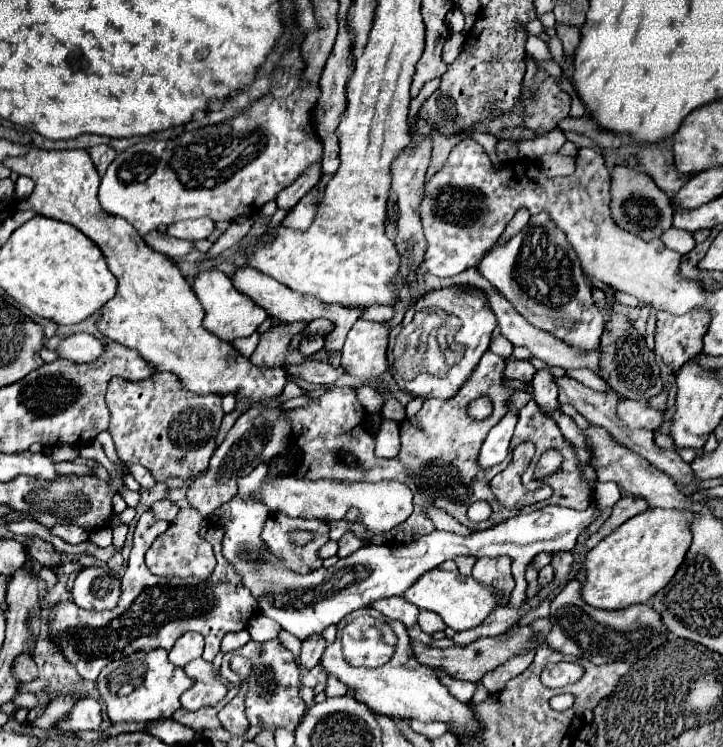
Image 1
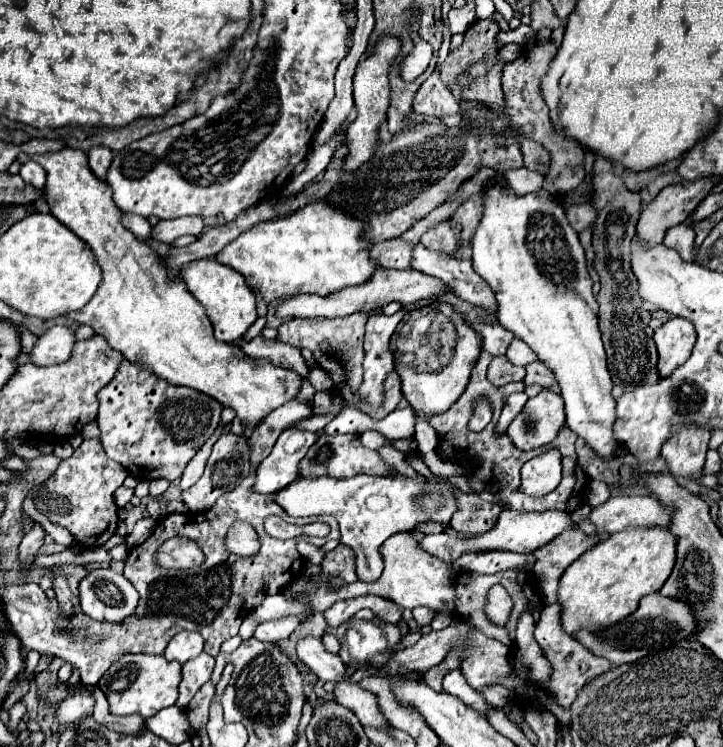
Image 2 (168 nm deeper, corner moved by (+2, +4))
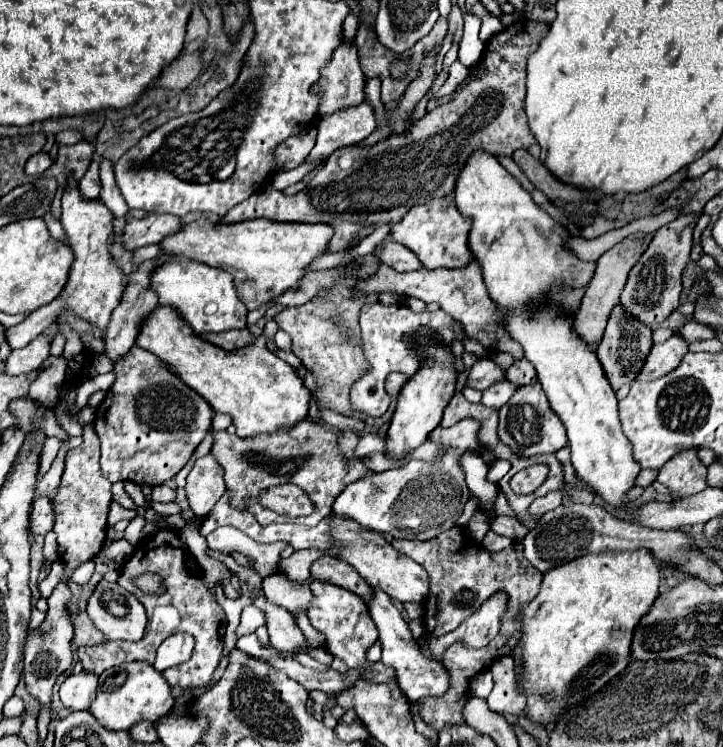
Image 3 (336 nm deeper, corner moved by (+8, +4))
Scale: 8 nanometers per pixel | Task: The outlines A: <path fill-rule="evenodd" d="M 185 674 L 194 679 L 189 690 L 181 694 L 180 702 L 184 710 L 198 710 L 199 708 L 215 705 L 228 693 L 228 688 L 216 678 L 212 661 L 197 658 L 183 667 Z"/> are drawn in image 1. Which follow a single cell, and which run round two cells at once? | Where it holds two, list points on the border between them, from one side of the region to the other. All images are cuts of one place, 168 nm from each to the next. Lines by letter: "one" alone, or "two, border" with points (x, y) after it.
A: one

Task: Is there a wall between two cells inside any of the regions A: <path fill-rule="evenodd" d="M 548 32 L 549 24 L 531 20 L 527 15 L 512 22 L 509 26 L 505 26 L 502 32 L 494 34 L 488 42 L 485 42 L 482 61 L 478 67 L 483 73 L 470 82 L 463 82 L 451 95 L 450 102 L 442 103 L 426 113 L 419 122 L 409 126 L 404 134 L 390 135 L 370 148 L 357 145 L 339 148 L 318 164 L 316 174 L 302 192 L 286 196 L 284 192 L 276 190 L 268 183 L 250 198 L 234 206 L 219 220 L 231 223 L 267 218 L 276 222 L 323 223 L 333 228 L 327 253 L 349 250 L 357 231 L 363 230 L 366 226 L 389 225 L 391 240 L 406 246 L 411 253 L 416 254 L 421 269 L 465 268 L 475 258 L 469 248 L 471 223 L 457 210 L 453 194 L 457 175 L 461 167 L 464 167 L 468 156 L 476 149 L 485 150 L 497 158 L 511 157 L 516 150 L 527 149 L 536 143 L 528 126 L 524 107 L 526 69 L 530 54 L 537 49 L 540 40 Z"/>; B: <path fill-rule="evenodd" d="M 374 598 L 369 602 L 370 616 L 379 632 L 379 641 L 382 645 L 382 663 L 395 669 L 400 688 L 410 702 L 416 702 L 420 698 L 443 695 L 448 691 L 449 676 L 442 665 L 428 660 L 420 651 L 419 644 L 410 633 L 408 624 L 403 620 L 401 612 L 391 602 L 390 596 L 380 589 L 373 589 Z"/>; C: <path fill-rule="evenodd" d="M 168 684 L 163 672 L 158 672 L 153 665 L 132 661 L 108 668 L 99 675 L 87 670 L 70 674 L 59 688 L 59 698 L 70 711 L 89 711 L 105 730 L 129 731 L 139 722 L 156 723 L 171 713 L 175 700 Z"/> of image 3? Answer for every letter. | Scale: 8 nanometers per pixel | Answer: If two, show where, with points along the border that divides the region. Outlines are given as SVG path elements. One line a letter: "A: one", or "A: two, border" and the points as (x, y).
A: two, border (452, 193), (415, 203), (391, 227)
B: one
C: two, border (99, 675), (95, 695), (89, 703), (89, 710)

